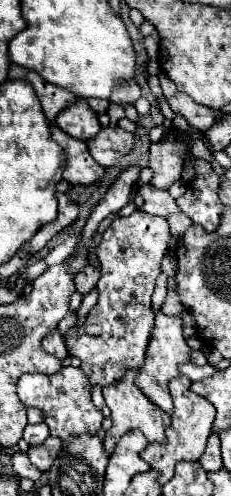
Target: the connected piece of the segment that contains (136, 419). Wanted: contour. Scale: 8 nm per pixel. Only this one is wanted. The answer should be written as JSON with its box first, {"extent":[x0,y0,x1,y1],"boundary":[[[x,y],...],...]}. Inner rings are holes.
{"extent":[103,370,171,456],"boundary":[[[129,370],[125,374],[125,380],[121,380],[121,384],[103,388],[103,398],[105,398],[105,404],[111,408],[111,422],[113,422],[111,430],[107,432],[107,436],[103,440],[103,448],[105,448],[107,456],[113,454],[119,438],[131,430],[141,430],[145,434],[145,438],[149,440],[149,444],[153,444],[153,442],[165,444],[165,430],[169,428],[171,416],[165,416],[165,412],[161,412],[153,402],[149,402],[149,398],[145,398],[145,394],[135,386],[137,374],[139,374],[137,370]]]}

